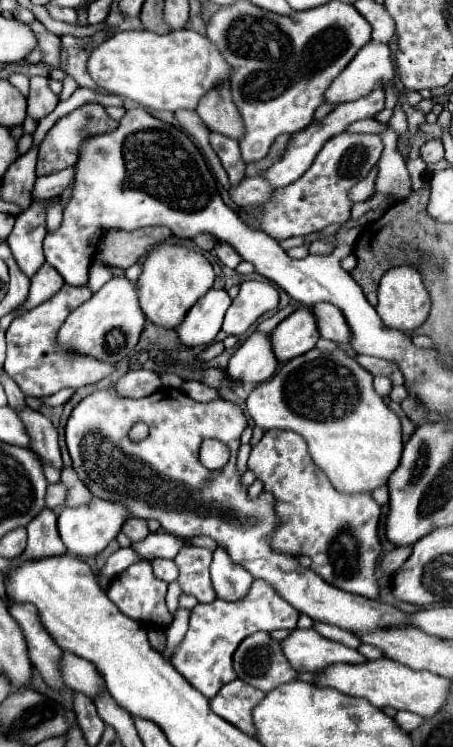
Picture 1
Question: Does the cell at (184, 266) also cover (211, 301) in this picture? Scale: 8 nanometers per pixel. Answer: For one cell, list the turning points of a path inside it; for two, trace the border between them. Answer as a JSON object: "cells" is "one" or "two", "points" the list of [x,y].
{"cells":"two","points":[[175,330],[179,323],[183,322],[187,311],[209,289],[213,288]]}

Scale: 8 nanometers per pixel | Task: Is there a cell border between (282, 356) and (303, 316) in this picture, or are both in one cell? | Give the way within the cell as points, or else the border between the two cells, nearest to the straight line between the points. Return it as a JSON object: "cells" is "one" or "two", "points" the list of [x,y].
{"cells":"one","points":[[284,335]]}

